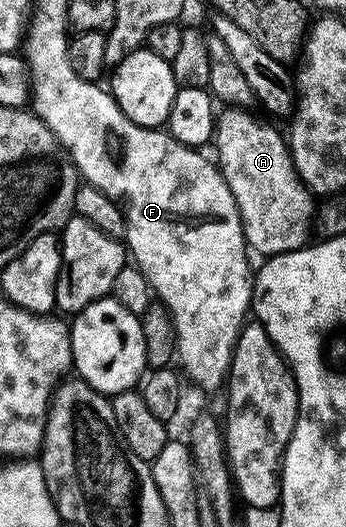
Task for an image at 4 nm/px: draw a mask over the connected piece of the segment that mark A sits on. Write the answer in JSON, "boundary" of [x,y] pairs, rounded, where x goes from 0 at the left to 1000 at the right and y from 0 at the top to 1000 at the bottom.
{"boundary":[[[653,205],[624,224],[624,245],[616,268],[633,269],[630,300],[624,313],[642,326],[642,340],[659,349],[671,372],[688,389],[688,400],[699,412],[699,438],[711,450],[714,469],[737,484],[789,486],[827,482],[838,474],[870,474],[887,465],[884,452],[902,444],[902,423],[913,414],[913,391],[908,398],[910,370],[884,359],[873,347],[873,336],[853,319],[838,300],[838,281],[829,264],[792,239],[754,231],[734,216],[711,209],[676,209],[688,205]]]}

